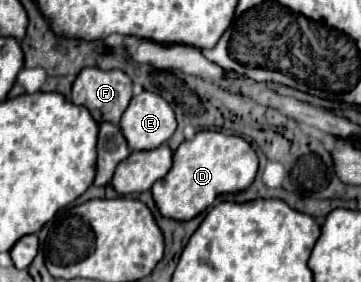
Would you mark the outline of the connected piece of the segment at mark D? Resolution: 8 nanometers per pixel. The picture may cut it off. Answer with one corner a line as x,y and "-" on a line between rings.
200,131
194,139
184,141
174,153
174,165
168,175
152,187
154,201
164,217
190,221
204,209
214,205
218,195
240,193
248,189
258,171
256,151
238,135
220,131

